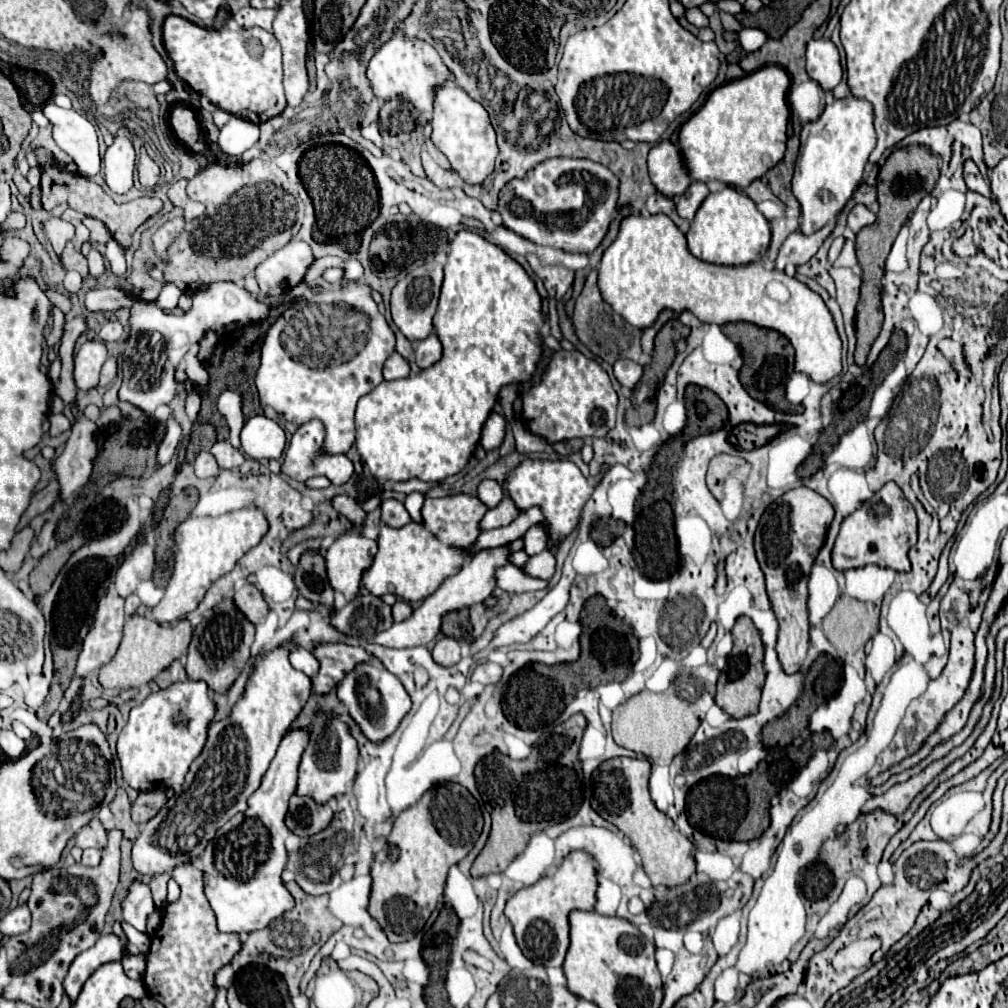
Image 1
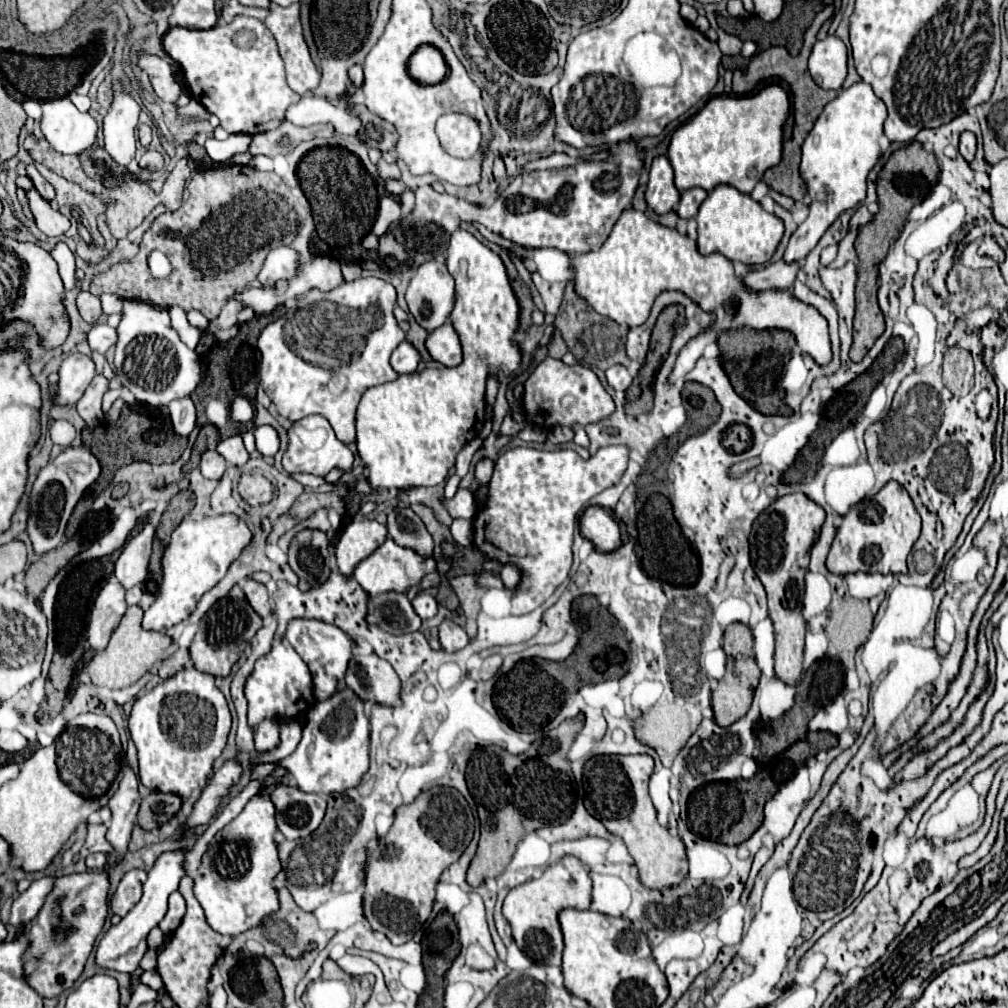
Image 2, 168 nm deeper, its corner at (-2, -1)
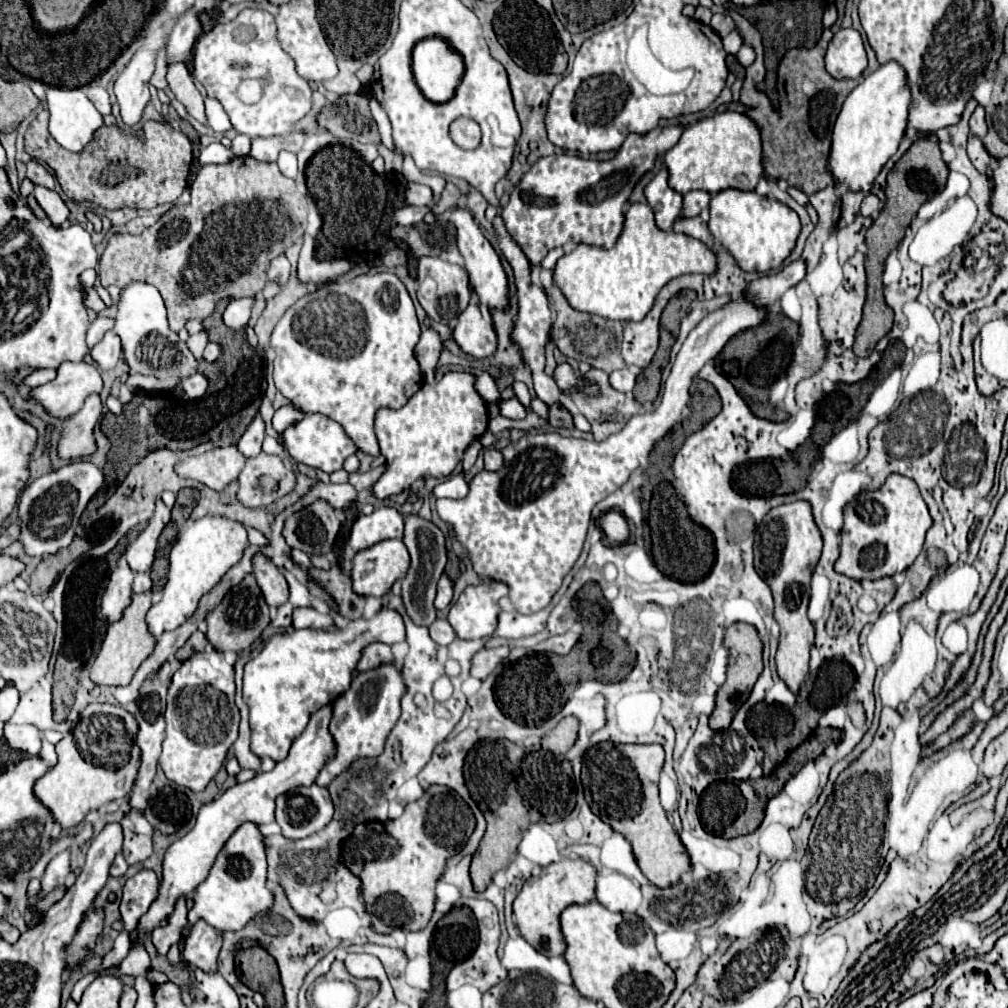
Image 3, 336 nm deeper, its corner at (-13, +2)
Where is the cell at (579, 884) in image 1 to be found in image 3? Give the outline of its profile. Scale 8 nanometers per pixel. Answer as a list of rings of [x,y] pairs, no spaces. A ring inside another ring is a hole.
[[[561,859],[541,869],[539,875],[529,877],[521,893],[513,901],[513,913],[523,939],[547,957],[565,953],[565,937],[561,931],[559,915],[565,907],[575,903],[591,903],[595,899],[595,877],[597,871],[583,859]]]

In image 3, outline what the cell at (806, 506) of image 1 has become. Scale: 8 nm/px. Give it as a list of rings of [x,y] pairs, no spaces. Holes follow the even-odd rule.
[[[793,501],[773,507],[755,531],[755,567],[767,581],[775,599],[775,619],[781,627],[779,649],[775,655],[777,673],[791,691],[799,691],[799,685],[810,672],[810,651],[814,643],[815,627],[807,617],[811,575],[821,557],[823,537],[813,519],[809,501]]]

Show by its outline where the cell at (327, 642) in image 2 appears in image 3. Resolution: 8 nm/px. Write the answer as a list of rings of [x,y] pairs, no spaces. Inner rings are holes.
[[[301,607],[301,609],[295,609],[293,613],[293,627],[295,629],[321,629],[321,631],[331,631],[335,629],[335,623],[331,621],[331,615],[329,613],[319,613],[317,609],[313,607]]]

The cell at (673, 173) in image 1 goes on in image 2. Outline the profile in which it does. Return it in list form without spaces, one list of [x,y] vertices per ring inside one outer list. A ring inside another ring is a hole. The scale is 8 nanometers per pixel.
[[[658,156],[650,168],[650,180],[646,186],[646,204],[648,210],[656,214],[666,214],[676,208],[680,192],[674,186],[674,172],[666,156]]]

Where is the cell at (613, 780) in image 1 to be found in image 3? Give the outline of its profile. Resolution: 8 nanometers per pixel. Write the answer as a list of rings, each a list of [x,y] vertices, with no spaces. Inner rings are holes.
[[[599,743],[583,757],[581,781],[585,787],[585,799],[593,813],[631,841],[635,859],[645,877],[657,887],[671,887],[679,883],[679,877],[689,871],[691,865],[687,849],[679,841],[659,803],[657,781],[663,759],[665,751],[661,745]]]

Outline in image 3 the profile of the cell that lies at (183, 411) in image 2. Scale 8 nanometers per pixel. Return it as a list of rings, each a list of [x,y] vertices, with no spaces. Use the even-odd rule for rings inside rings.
[[[195,373],[183,381],[183,391],[189,399],[199,399],[205,395],[207,389],[207,379],[201,373]]]

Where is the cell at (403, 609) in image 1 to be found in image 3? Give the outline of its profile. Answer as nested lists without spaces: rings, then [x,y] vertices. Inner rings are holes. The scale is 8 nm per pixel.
[[[443,575],[443,577],[439,579],[439,585],[437,585],[437,597],[435,597],[435,607],[437,607],[439,611],[441,611],[441,609],[449,607],[451,599],[453,599],[453,583],[451,583],[451,579],[449,579],[447,575]]]

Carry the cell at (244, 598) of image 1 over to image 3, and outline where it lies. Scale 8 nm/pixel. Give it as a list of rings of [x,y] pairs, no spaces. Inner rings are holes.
[[[257,555],[255,563],[255,579],[263,591],[263,597],[269,607],[279,607],[289,599],[289,587],[281,571],[271,563],[271,559]]]

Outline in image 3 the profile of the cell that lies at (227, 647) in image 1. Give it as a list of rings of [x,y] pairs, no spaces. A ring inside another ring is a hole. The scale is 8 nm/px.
[[[247,575],[239,585],[235,585],[225,597],[223,601],[209,613],[207,617],[207,639],[209,643],[225,653],[225,651],[235,651],[241,653],[245,649],[251,647],[253,641],[257,641],[257,637],[263,633],[263,629],[269,625],[269,607],[261,595],[259,585],[255,583],[253,575]]]

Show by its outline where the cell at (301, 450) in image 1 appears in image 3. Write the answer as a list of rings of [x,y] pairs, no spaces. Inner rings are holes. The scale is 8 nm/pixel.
[[[319,413],[305,415],[301,421],[289,425],[283,433],[283,441],[285,441],[287,451],[293,457],[293,461],[303,463],[313,469],[321,469],[329,475],[339,471],[343,467],[343,461],[357,451],[353,439],[349,439],[349,435],[343,431],[343,427],[337,421],[333,421],[325,415],[319,415]]]

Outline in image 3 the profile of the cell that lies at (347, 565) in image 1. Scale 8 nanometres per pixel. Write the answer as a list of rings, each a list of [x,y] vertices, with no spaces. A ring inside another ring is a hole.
[[[395,507],[375,509],[371,515],[361,515],[351,529],[349,547],[357,553],[385,539],[403,537],[403,517]]]

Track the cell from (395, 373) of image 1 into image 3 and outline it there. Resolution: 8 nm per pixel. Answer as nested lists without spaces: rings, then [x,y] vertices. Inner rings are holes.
[[[423,329],[421,339],[415,347],[415,355],[417,355],[417,363],[421,367],[421,375],[425,379],[425,383],[435,383],[435,367],[441,355],[441,337],[433,331],[433,329]]]

